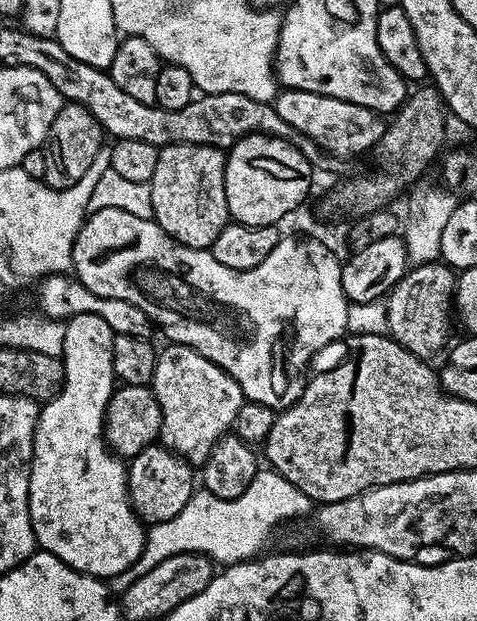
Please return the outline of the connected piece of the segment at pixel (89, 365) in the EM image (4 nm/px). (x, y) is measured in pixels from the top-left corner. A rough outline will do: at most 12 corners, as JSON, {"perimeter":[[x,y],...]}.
{"perimeter":[[71,317],[39,408],[37,548],[121,578],[147,526],[104,432],[115,333]]}

